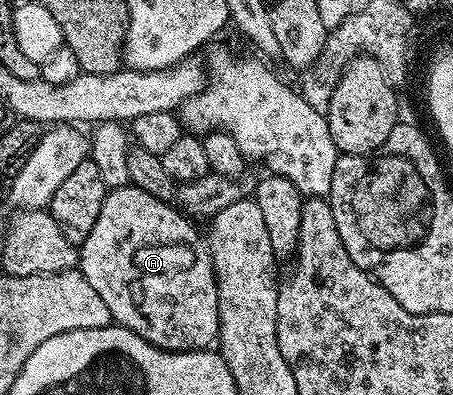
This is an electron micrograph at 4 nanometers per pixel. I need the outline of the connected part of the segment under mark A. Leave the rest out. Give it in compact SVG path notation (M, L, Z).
M121 186L109 191L100 208L100 216L96 216L96 228L84 240L80 247L80 269L83 276L100 292L104 304L108 304L108 312L111 319L119 326L126 326L132 332L136 332L144 340L148 340L161 350L204 350L215 345L218 336L218 281L214 279L214 265L210 259L207 243L198 235L195 223L181 209L175 208L169 202L161 202L156 196L148 196L148 192L141 190L139 186Z

